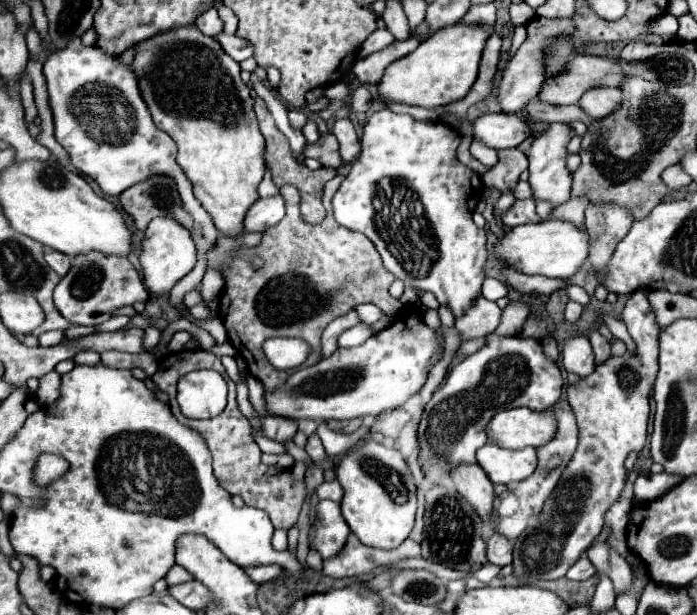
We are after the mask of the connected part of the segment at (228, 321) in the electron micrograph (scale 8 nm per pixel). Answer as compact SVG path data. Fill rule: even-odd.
M337 175L335 179L331 179L331 181L326 183L323 189L323 203L326 204L327 217L317 227L313 227L313 225L309 225L309 223L305 223L301 219L301 213L299 213L299 191L295 187L289 187L289 185L281 187L281 197L285 199L285 207L287 207L287 215L283 217L283 221L277 223L275 227L269 227L263 233L261 245L251 249L239 250L239 253L235 255L235 261L223 269L225 287L223 287L223 293L221 293L219 317L223 319L223 323L227 327L229 343L237 349L237 341L239 341L239 351L241 351L239 355L247 363L249 375L253 375L255 379L259 379L263 383L265 393L279 389L290 375L287 371L275 369L265 359L265 353L263 353L263 347L261 347L265 339L271 339L271 337L299 337L299 339L303 339L311 347L311 353L309 353L309 357L304 363L304 367L310 367L319 361L319 355L321 355L321 349L319 349L321 333L333 319L345 315L347 311L355 309L361 303L377 305L387 317L391 317L391 315L395 317L401 311L401 307L403 307L399 299L393 299L389 295L389 285L395 279L393 279L393 275L389 271L385 271L385 267L381 263L381 255L377 253L373 243L369 239L365 239L365 235L341 227L335 221L335 217L333 217L333 209L331 209L329 204L332 204L332 197L335 195L335 191L339 189L339 185L343 183L343 179L345 179L343 175ZM254 256L263 258L265 262L260 269L255 270L251 267L251 257ZM274 278L277 278L277 289L275 289L275 285L271 287L271 281Z

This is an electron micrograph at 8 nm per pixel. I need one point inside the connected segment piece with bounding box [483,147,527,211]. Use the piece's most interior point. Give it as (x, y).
(512, 162)

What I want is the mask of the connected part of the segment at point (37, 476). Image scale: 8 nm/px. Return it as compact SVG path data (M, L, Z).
M41 455L33 469L33 481L37 485L49 485L55 479L59 479L59 475L63 475L67 469L69 463L59 455Z

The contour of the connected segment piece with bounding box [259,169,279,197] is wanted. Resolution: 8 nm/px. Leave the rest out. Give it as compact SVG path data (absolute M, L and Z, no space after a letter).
M267 169L267 173L265 173L265 179L261 181L261 185L259 185L259 195L261 197L273 197L273 195L277 195L279 193L279 189L275 187L275 183L271 181L271 175L269 175L269 169Z

